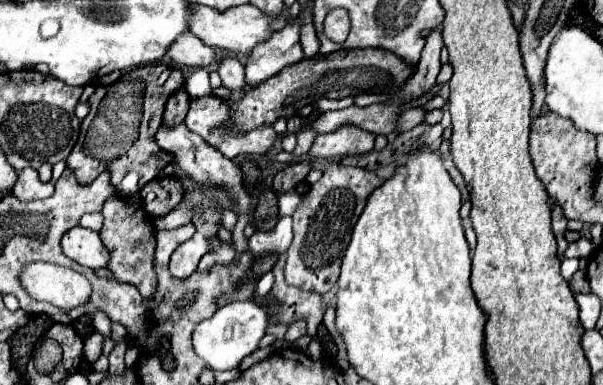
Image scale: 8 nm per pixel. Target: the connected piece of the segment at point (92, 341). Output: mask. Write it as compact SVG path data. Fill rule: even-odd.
M94 332L85 339L82 357L83 360L91 365L99 355L102 355L103 336L99 332Z

